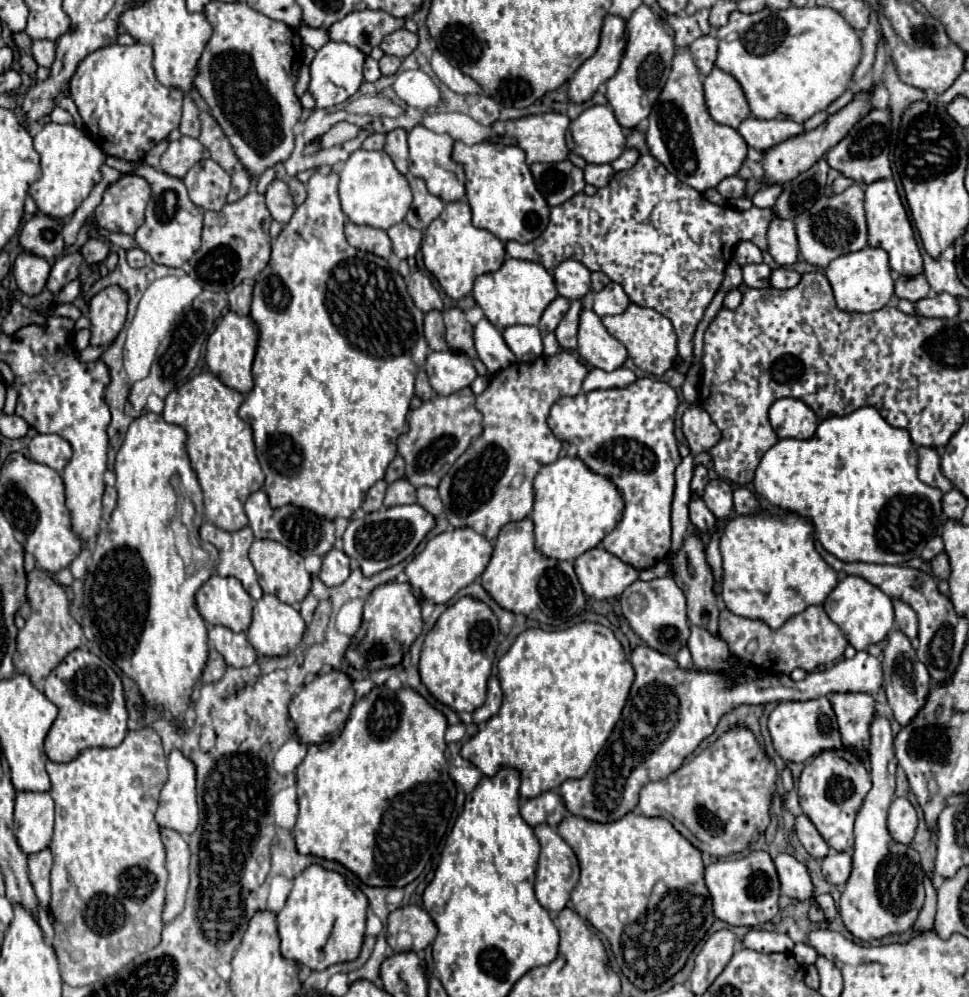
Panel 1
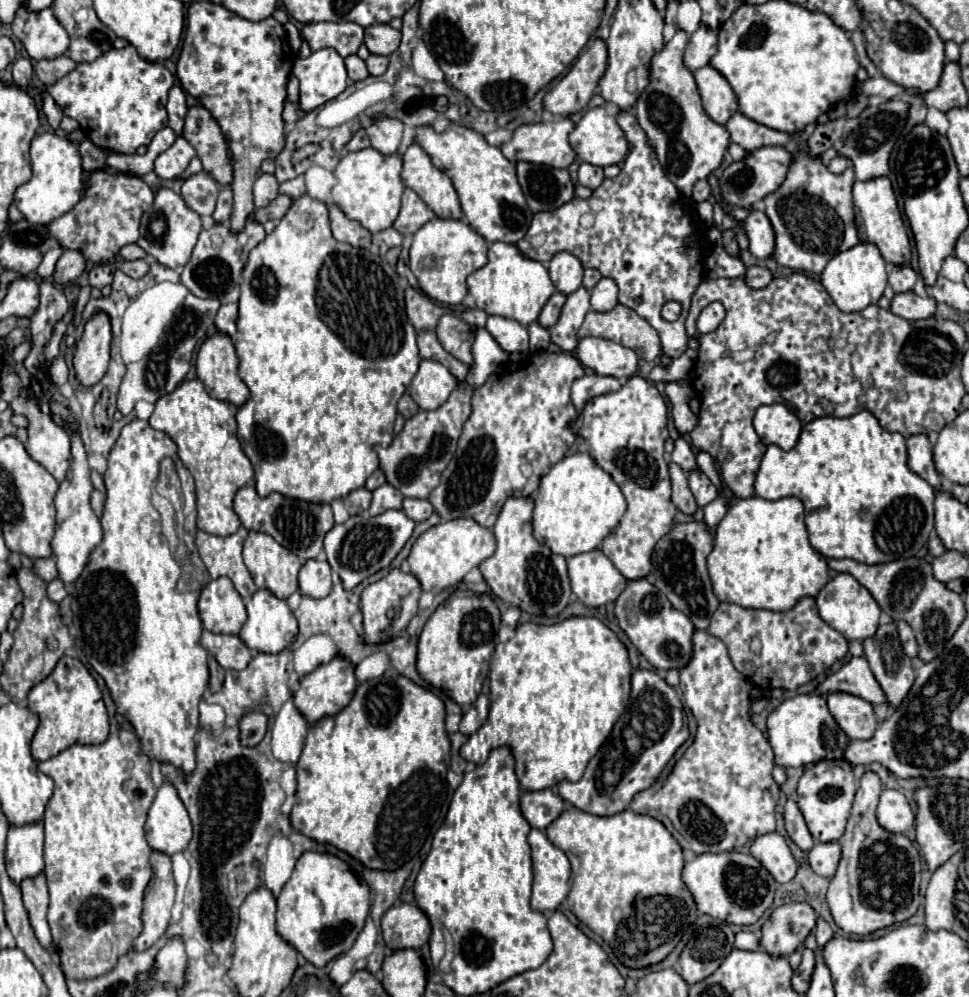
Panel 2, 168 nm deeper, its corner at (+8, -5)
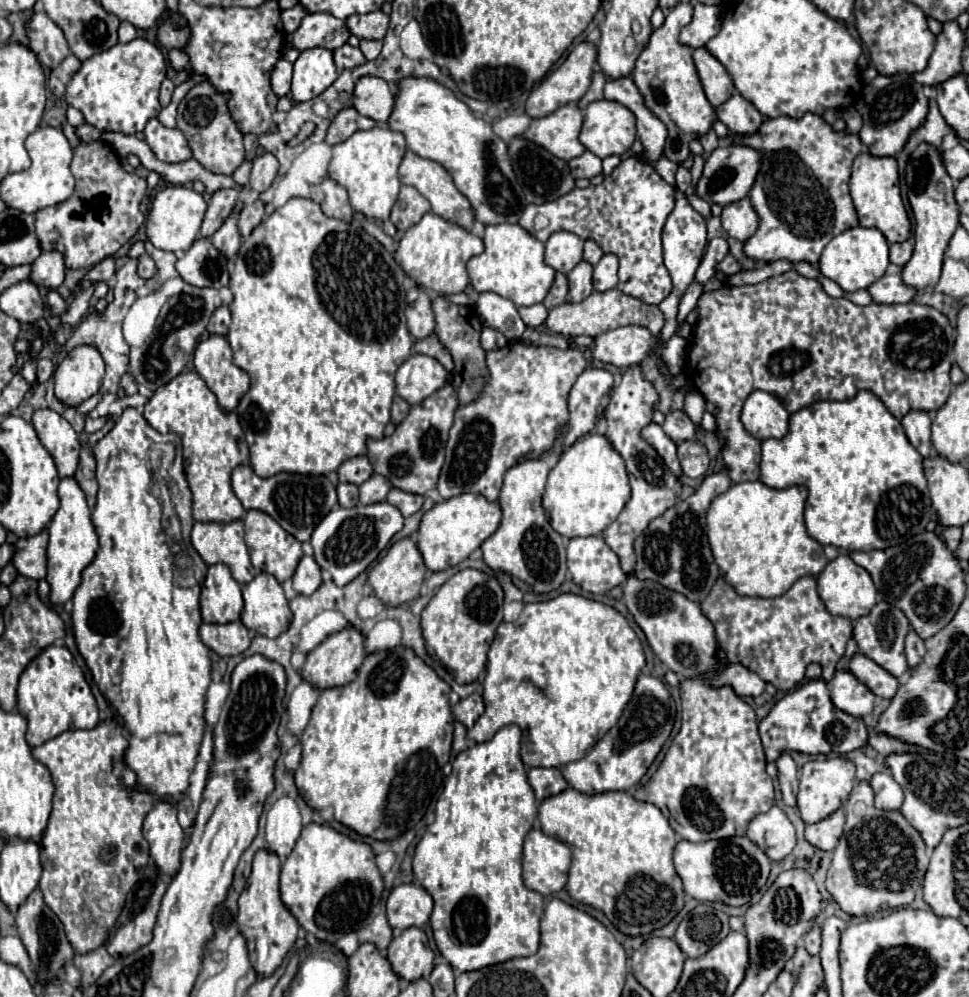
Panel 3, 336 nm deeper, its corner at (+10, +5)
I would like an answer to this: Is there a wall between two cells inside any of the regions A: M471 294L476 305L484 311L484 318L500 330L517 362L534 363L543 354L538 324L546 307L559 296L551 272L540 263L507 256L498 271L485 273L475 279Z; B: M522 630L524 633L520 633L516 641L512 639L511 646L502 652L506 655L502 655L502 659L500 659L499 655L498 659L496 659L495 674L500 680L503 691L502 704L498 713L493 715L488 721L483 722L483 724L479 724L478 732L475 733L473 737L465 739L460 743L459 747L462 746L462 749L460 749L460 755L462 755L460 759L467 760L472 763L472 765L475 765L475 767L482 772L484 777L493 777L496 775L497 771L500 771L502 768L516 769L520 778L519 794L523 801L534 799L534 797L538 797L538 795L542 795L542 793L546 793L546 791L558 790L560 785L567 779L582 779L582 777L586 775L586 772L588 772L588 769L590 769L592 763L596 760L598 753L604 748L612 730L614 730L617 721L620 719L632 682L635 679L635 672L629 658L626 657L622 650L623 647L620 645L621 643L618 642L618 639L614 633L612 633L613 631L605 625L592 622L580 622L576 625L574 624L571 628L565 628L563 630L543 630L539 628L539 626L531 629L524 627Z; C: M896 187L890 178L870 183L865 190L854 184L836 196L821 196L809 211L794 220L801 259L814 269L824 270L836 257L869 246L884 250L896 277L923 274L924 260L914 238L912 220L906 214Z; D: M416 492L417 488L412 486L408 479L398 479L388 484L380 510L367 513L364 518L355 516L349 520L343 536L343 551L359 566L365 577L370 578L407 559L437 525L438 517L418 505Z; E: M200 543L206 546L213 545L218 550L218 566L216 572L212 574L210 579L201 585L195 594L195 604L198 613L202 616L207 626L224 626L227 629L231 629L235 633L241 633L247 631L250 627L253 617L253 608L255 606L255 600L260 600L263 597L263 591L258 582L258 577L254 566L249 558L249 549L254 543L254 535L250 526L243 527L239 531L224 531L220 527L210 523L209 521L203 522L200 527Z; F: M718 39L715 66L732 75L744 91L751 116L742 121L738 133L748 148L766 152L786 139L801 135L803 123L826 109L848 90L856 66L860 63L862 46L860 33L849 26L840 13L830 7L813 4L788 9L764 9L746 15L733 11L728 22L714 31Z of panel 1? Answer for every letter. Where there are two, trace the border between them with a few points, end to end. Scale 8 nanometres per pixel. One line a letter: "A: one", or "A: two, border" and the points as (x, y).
A: two, border (537, 326), (511, 324), (500, 331)
B: one
C: two, border (865, 190), (863, 207), (868, 245)
D: two, border (416, 502), (399, 505), (383, 506)
E: two, border (216, 571), (221, 576), (235, 576), (253, 601)
F: two, border (751, 116), (763, 119), (789, 118), (802, 124)

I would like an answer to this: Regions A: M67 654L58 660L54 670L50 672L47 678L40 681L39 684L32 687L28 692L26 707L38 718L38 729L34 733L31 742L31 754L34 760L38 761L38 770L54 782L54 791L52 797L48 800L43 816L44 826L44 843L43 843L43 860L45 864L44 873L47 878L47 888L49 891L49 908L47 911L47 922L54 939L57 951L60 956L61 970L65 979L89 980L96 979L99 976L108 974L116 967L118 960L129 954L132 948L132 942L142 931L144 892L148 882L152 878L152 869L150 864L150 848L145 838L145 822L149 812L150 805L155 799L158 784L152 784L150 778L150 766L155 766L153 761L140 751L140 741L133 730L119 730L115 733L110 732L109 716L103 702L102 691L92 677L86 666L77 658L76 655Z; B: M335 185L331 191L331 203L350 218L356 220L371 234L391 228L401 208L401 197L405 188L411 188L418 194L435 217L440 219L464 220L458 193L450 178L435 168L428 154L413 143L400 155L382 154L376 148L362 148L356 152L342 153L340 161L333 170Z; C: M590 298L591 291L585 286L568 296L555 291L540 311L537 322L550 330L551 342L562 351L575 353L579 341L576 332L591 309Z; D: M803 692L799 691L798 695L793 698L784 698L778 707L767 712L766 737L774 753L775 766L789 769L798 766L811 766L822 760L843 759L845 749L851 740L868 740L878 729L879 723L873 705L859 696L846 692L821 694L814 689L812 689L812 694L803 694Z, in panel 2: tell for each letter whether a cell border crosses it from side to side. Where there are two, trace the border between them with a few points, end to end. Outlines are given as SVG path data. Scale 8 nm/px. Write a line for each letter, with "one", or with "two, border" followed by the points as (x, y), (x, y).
A: two, border (110, 732), (105, 740), (100, 743), (72, 743), (58, 753), (38, 762)
B: two, border (401, 155), (400, 176), (401, 182), (406, 187)
C: two, border (567, 296), (561, 307), (558, 319), (549, 329)
D: two, border (826, 694), (828, 710), (837, 725), (851, 739)

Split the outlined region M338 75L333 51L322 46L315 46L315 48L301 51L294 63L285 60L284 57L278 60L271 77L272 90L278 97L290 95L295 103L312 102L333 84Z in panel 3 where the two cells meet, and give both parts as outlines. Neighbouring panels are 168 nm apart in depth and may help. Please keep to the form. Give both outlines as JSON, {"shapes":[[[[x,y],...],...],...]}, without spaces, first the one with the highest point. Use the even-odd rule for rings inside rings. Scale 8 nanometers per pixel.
{"shapes":[[[[322,46],[301,51],[293,63],[290,97],[295,103],[312,102],[338,75],[333,51]]],[[[284,57],[278,60],[271,77],[272,90],[278,97],[290,95],[292,76],[293,63]]]]}

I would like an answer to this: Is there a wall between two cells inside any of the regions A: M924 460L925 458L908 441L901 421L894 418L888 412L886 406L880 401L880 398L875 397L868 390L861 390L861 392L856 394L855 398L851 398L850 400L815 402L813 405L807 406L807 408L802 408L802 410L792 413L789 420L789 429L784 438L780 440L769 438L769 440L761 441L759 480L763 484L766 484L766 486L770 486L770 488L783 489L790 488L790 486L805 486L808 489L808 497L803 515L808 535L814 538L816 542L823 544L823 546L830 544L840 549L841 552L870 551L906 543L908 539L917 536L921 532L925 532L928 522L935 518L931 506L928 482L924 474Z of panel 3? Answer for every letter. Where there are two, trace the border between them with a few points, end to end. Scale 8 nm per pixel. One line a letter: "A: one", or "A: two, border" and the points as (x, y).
A: one

